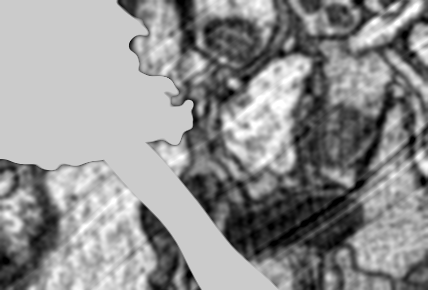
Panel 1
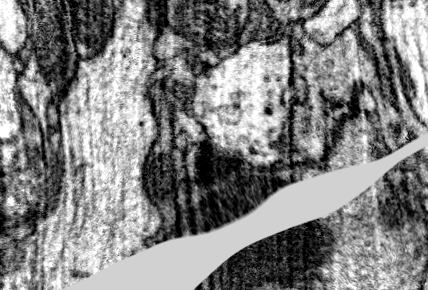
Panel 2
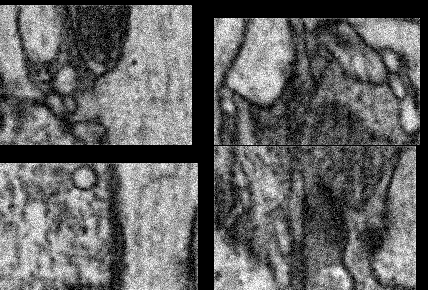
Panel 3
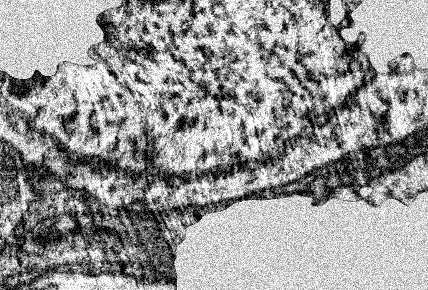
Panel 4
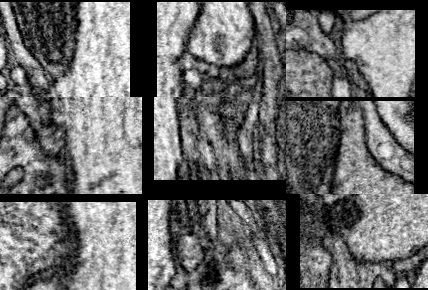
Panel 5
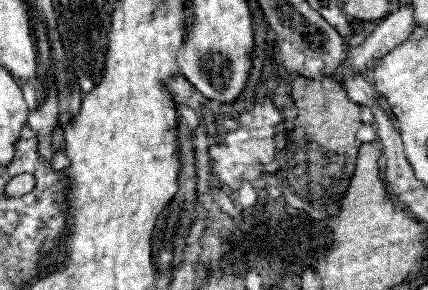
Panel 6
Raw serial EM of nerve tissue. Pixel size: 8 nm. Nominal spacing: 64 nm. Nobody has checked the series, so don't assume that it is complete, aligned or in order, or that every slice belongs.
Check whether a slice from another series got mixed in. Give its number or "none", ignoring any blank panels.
4

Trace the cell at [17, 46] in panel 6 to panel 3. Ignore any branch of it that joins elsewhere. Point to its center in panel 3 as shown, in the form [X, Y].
[41, 23]

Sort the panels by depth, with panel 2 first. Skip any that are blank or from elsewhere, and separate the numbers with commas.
2, 1, 6, 5, 3

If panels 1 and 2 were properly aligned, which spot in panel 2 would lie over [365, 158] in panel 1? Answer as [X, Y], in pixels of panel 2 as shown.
[340, 157]

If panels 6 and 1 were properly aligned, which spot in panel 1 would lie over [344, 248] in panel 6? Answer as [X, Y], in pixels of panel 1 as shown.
[381, 222]

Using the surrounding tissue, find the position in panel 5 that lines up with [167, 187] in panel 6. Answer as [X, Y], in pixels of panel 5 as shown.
[172, 152]

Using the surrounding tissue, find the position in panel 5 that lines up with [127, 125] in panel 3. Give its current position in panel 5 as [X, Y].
[92, 116]

